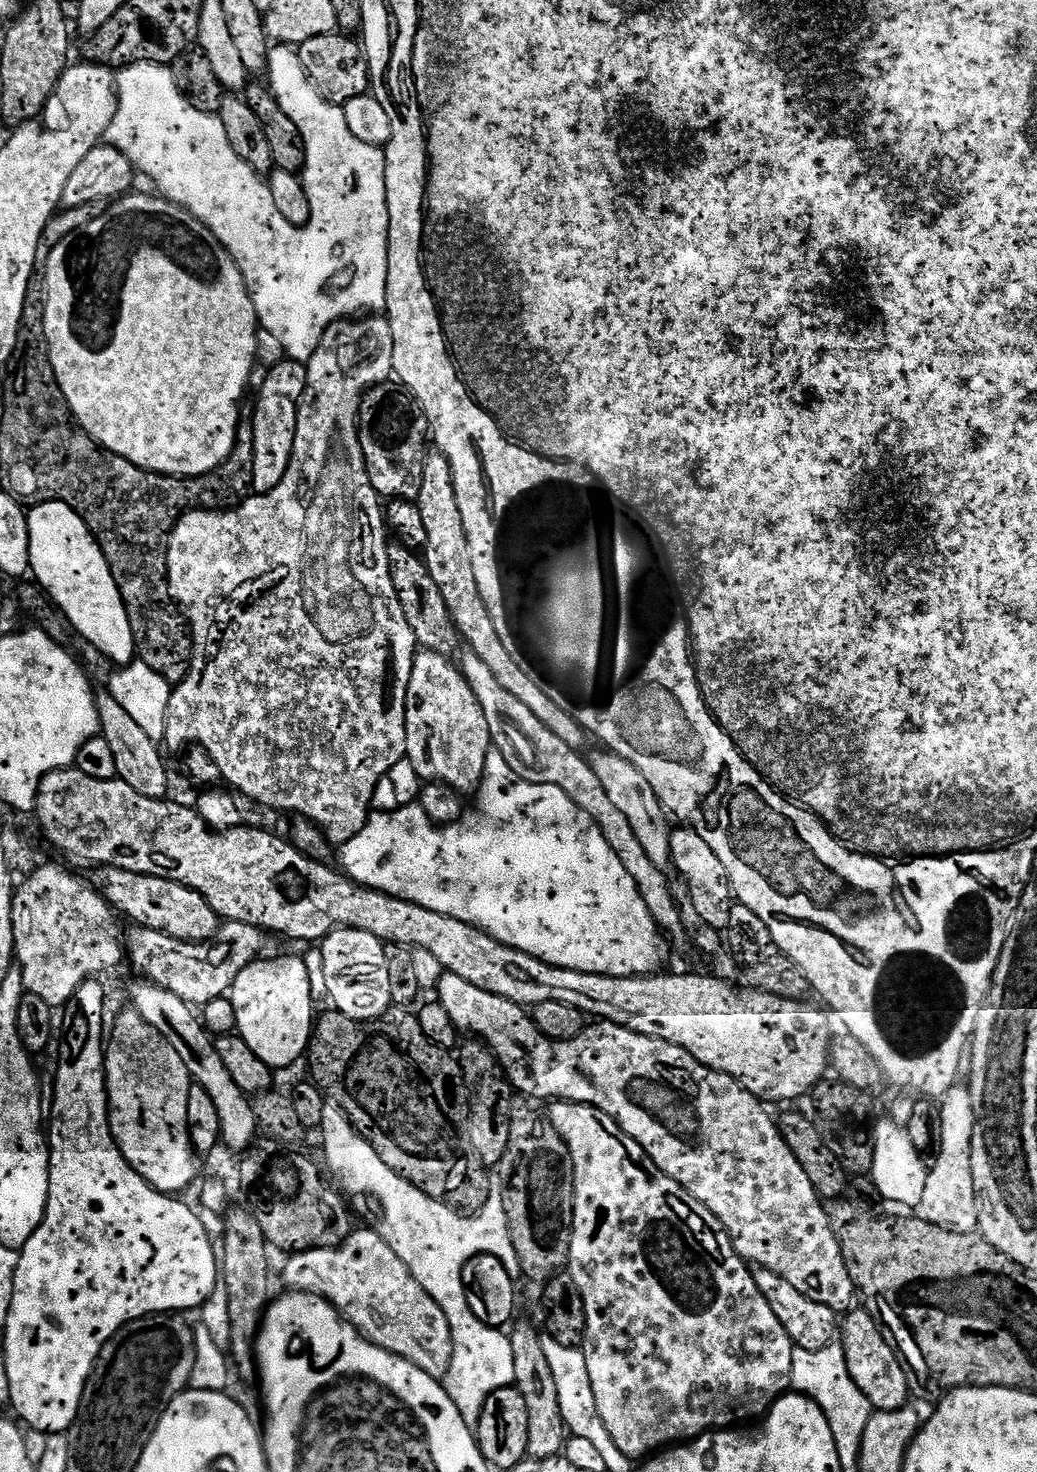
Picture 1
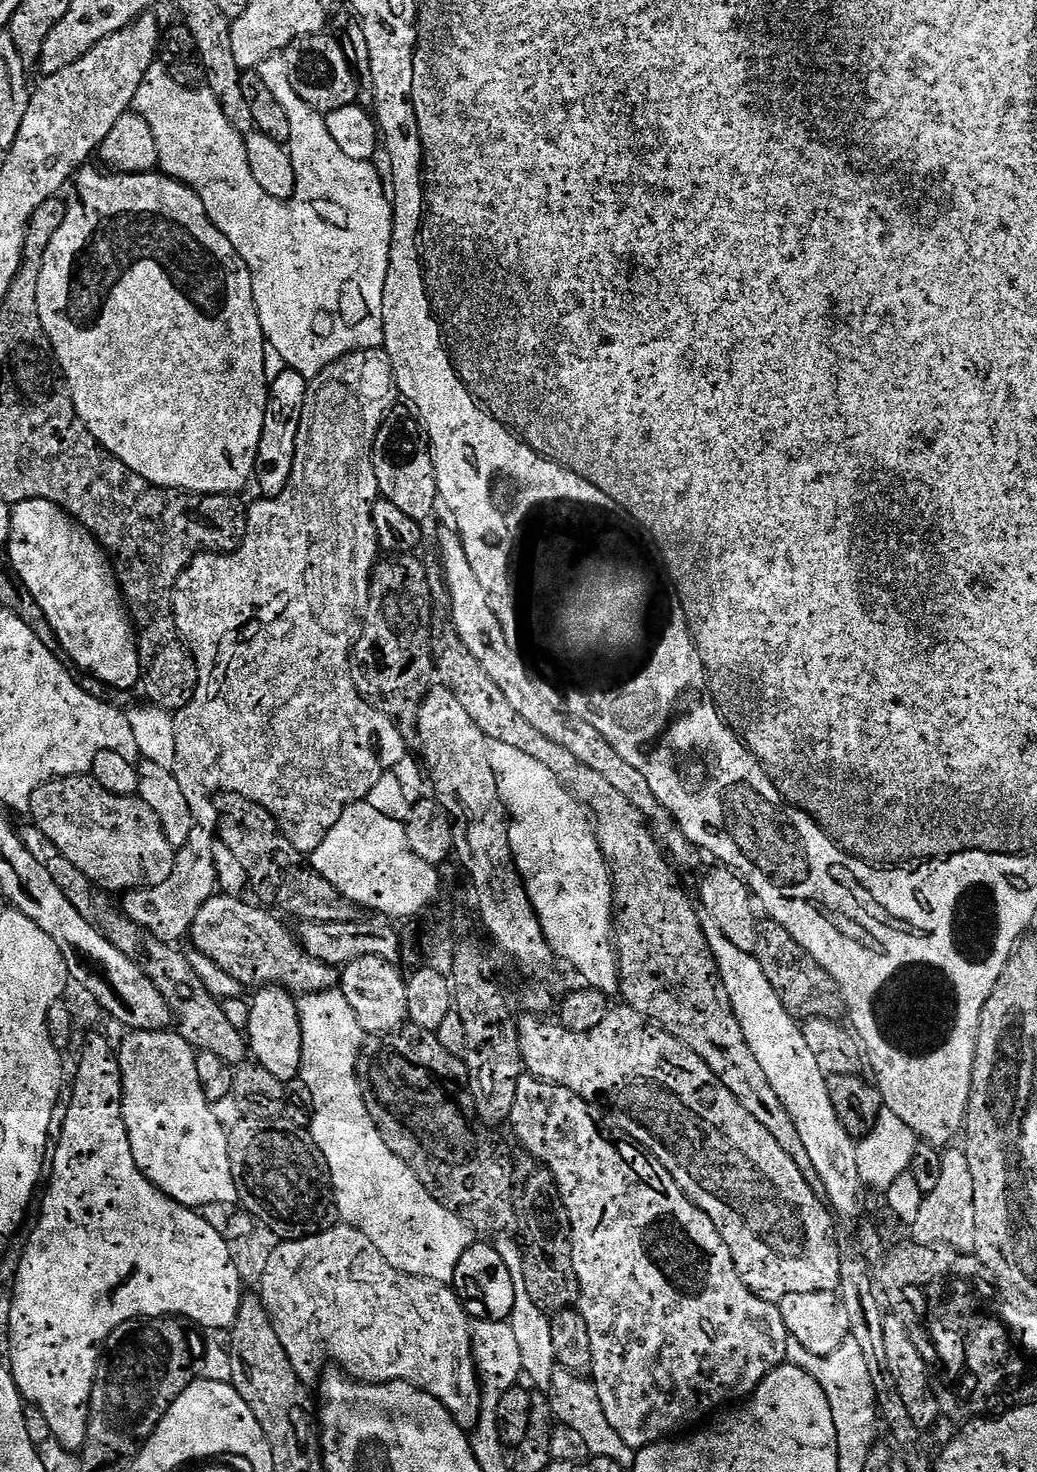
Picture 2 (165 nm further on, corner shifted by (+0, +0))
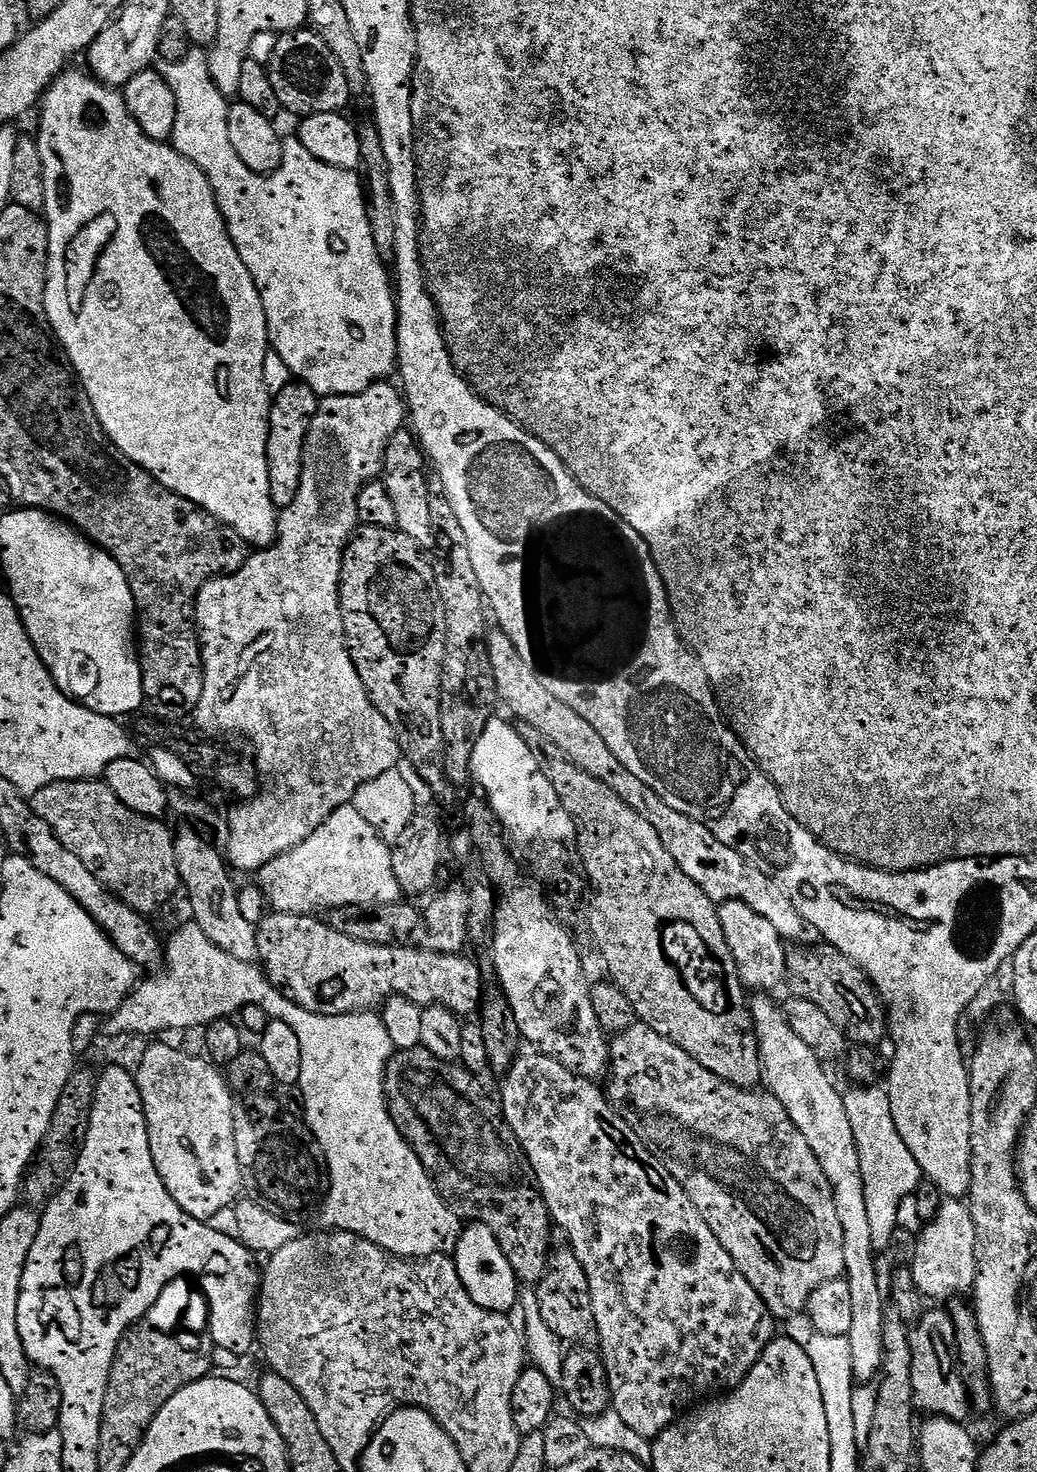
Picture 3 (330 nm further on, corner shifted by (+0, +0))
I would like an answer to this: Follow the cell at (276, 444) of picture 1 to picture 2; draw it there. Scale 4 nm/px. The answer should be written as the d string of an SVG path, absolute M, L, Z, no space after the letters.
M283 370L271 377L268 385L268 405L262 426L262 442L258 446L254 484L260 487L259 495L264 498L280 496L292 477L296 457L298 426L302 422L302 406L306 402L308 380L302 374Z

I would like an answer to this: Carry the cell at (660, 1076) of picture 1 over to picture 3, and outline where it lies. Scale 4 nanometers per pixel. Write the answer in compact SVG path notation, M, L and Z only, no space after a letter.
M643 1022L631 1024L628 1029L619 1033L611 1041L607 1080L606 1095L612 1109L620 1113L623 1120L636 1131L640 1141L650 1150L650 1154L657 1156L665 1170L680 1183L682 1190L690 1198L690 1202L694 1202L698 1214L702 1214L706 1226L714 1230L714 1238L718 1238L726 1254L734 1258L734 1266L738 1266L742 1278L746 1278L746 1282L750 1282L750 1286L758 1290L762 1302L766 1302L766 1306L777 1321L787 1322L791 1316L801 1315L808 1307L810 1296L814 1294L814 1290L818 1290L818 1286L822 1286L822 1282L834 1282L845 1275L844 1255L842 1254L844 1231L842 1222L838 1222L838 1210L834 1206L834 1194L830 1190L830 1182L822 1166L818 1166L818 1158L814 1158L814 1150L810 1150L810 1142L802 1138L802 1130L798 1130L798 1126L790 1122L790 1114L786 1114L782 1102L778 1102L778 1098L774 1098L771 1092L739 1088L710 1074L710 1070L694 1062L694 1058L690 1058L686 1050L674 1046L674 1042L662 1038L662 1034L658 1034L649 1024Z

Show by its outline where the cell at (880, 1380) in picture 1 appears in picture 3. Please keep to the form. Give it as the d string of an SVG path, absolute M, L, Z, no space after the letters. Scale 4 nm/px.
M925 1311L924 1316L911 1329L908 1341L912 1355L912 1378L914 1380L914 1402L919 1411L932 1418L953 1420L964 1424L970 1413L968 1388L958 1367L956 1351L956 1327L951 1311Z

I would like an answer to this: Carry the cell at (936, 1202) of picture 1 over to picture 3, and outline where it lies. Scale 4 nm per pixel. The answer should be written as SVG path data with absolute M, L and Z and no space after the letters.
M960 1198L943 1201L938 1214L920 1229L916 1240L916 1253L910 1267L914 1282L921 1295L932 1300L960 1298L963 1292L971 1293L976 1286L976 1231L968 1204Z

